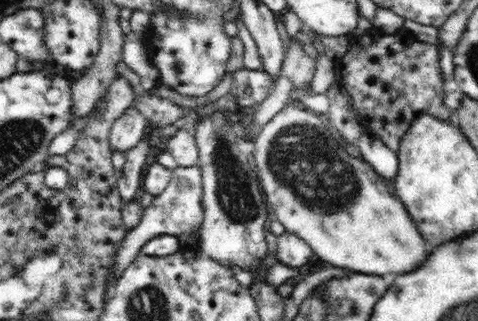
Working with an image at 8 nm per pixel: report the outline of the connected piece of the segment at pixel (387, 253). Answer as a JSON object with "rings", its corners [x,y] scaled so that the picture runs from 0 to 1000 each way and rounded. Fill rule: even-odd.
{"rings":[[[615,324],[594,330],[531,430],[533,533],[563,657],[600,720],[617,726],[692,829],[738,847],[805,860],[877,835],[897,791],[845,636],[810,589],[810,564],[759,492],[738,489],[707,445],[680,364]]]}

